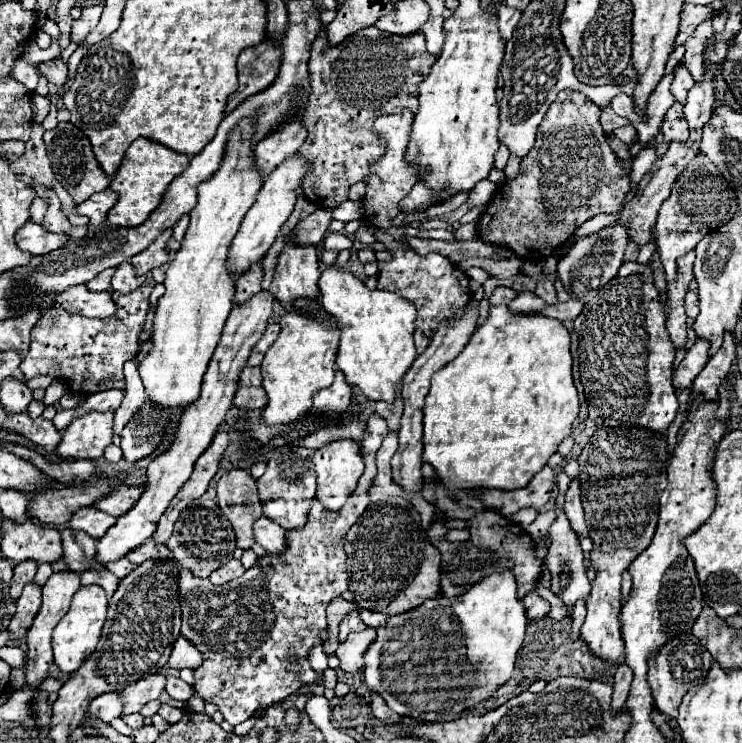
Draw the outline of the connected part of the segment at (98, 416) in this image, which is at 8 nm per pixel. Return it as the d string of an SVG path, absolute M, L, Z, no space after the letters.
M87 413L63 431L57 447L59 459L99 459L113 437L113 413Z

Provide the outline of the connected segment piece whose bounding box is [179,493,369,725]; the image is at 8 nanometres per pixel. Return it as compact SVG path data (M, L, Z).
M353 493L339 511L329 511L315 501L307 525L297 531L287 531L287 551L283 555L259 557L243 577L225 585L213 585L209 579L193 577L189 569L179 567L181 635L203 655L203 665L195 669L195 689L207 703L215 703L231 725L243 723L253 711L271 707L287 695L293 695L299 687L317 681L317 673L311 669L307 653L313 645L321 643L319 633L327 627L325 607L347 591L349 573L345 569L347 555L343 551L345 535L365 513L367 505L367 495L357 493Z

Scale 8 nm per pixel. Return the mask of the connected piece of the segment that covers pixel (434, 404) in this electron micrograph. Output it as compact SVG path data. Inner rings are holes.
M505 305L491 306L487 321L471 335L471 341L467 347L461 351L459 357L455 357L443 371L437 371L431 379L431 391L425 399L423 407L423 461L429 463L435 469L435 477L443 483L443 487L449 493L475 493L483 489L501 489L501 491L513 491L513 489L523 489L531 481L531 477L541 471L541 467L547 463L547 459L557 451L557 445L571 435L571 425L579 413L579 399L577 399L577 389L573 385L573 375L571 375L571 353L569 353L569 331L563 327L561 321L549 319L549 317L539 317L539 315L521 315L509 311Z

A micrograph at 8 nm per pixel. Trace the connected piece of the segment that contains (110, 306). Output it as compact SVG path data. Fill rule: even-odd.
M87 285L69 287L59 295L59 305L67 313L79 313L85 317L111 317L115 313L115 301L109 291L93 293Z

